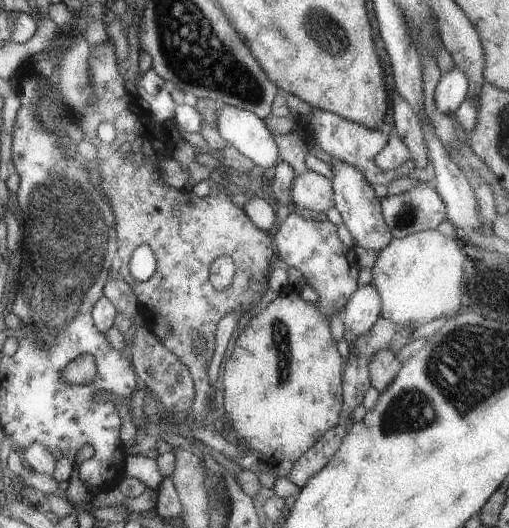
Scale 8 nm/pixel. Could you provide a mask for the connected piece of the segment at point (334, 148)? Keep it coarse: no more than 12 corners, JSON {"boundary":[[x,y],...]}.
{"boundary":[[331,112],[295,116],[307,142],[386,187],[415,168],[411,160],[381,170],[373,157],[387,145],[372,130]]}

